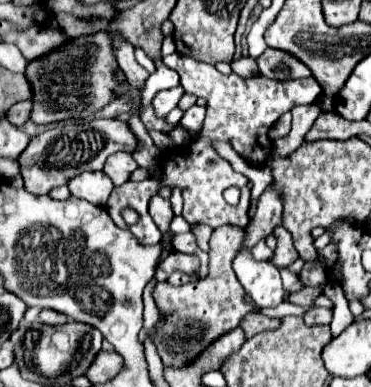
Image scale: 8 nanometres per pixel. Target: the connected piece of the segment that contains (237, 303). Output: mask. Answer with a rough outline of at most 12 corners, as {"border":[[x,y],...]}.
{"border":[[221,225],[209,241],[209,277],[155,283],[167,313],[153,341],[181,367],[259,307],[243,301],[231,261],[243,239]]}

